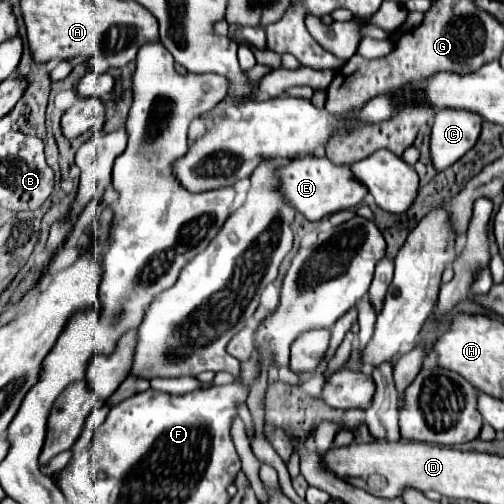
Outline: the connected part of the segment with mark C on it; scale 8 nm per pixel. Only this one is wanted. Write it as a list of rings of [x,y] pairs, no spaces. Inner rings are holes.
[[[440,110],[432,124],[430,158],[436,172],[460,160],[478,140],[482,118],[458,110]]]

